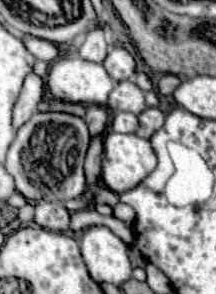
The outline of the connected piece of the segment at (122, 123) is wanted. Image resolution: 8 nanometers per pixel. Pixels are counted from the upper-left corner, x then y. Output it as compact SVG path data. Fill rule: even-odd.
M115 113L111 127L117 133L135 133L139 123L137 123L137 117L133 113Z

